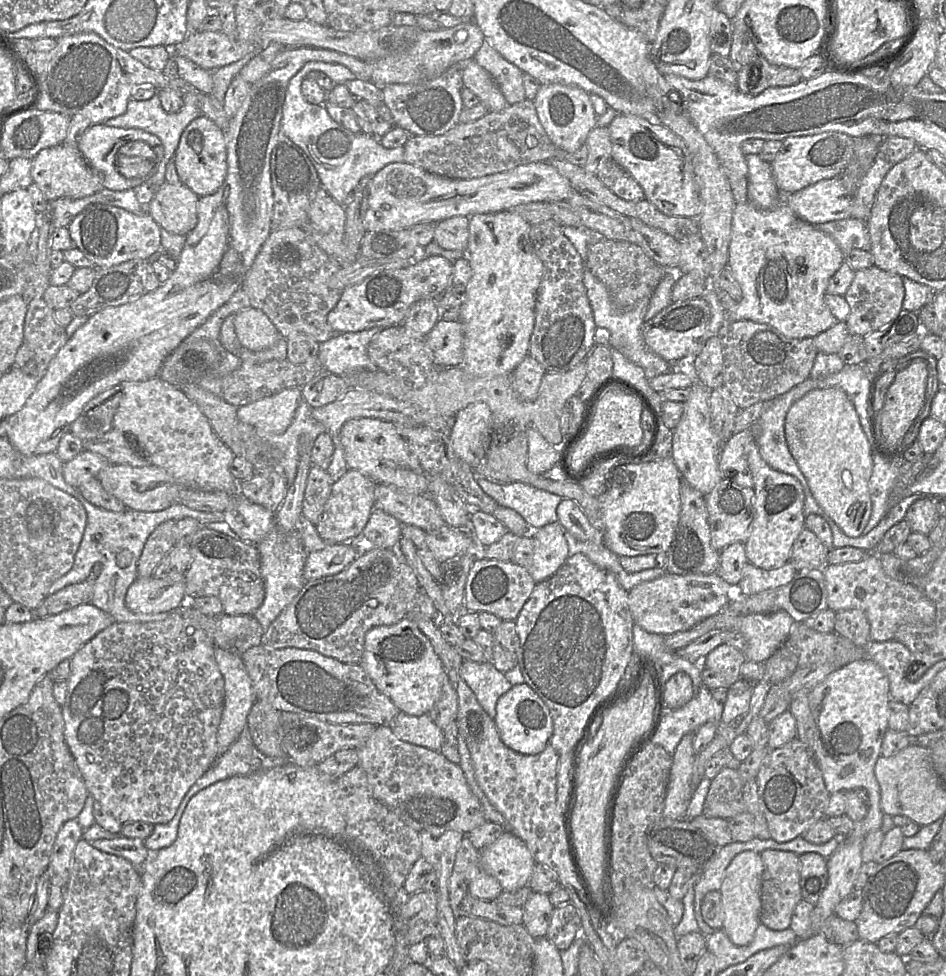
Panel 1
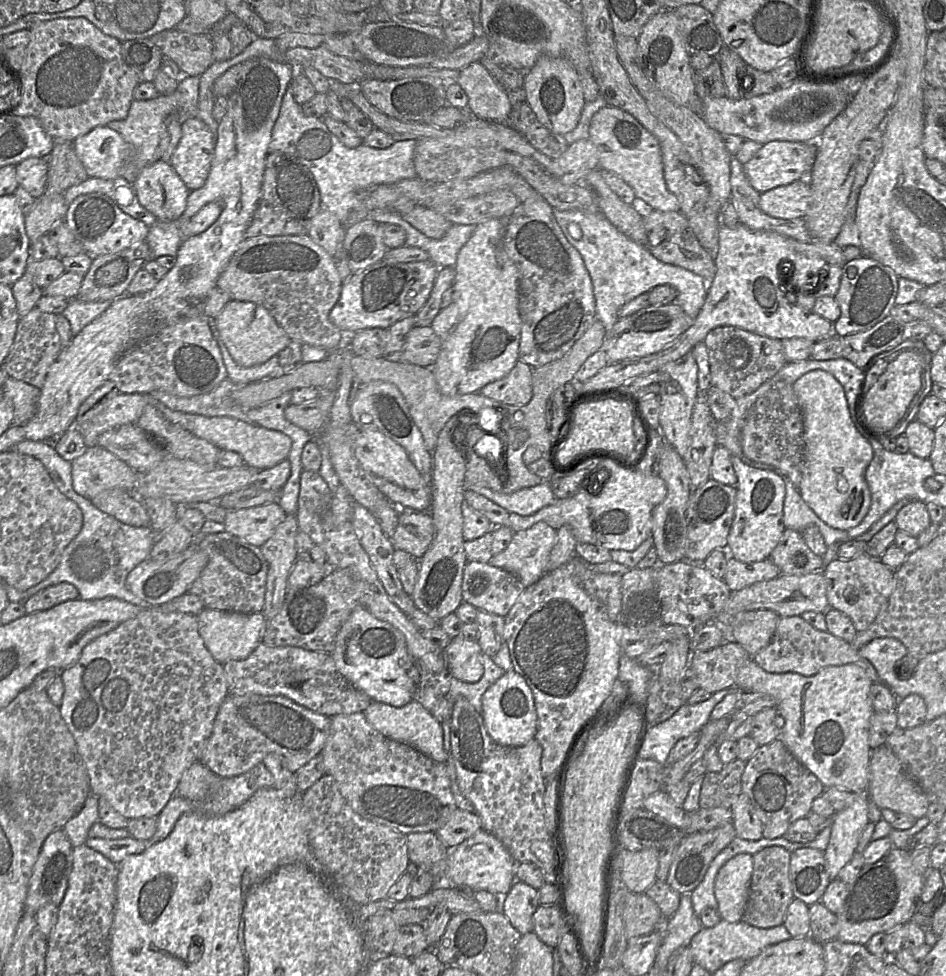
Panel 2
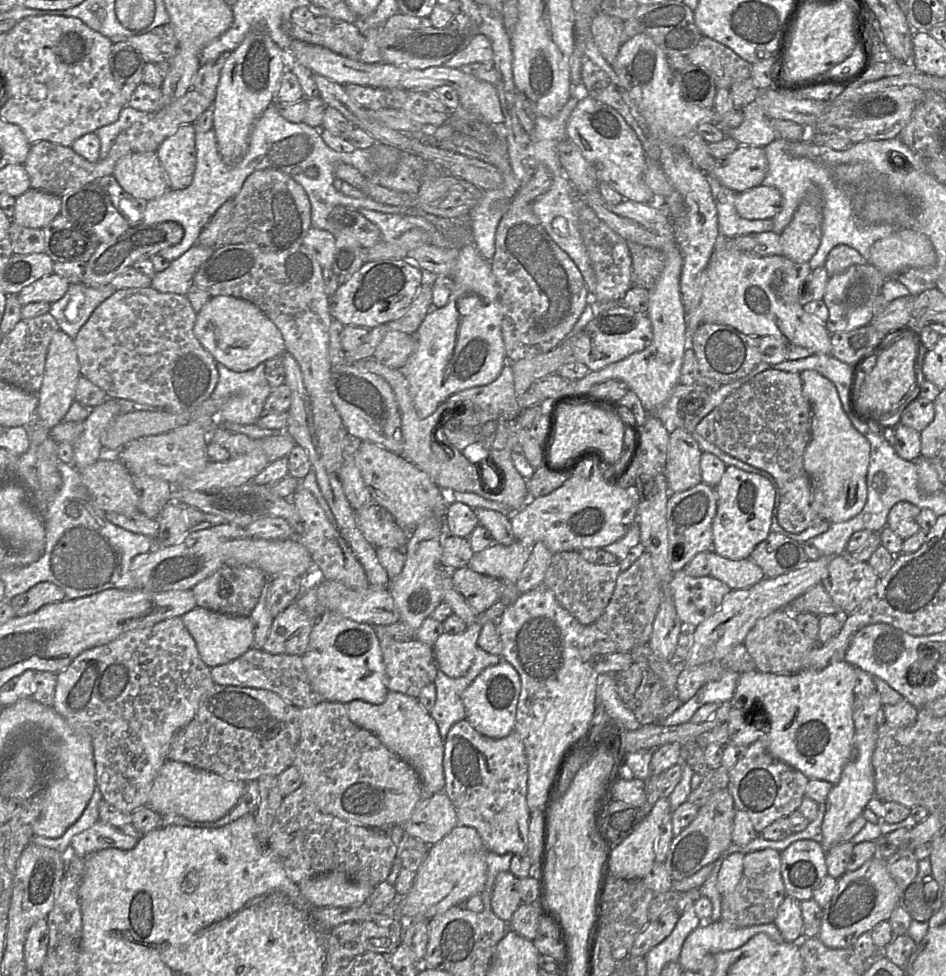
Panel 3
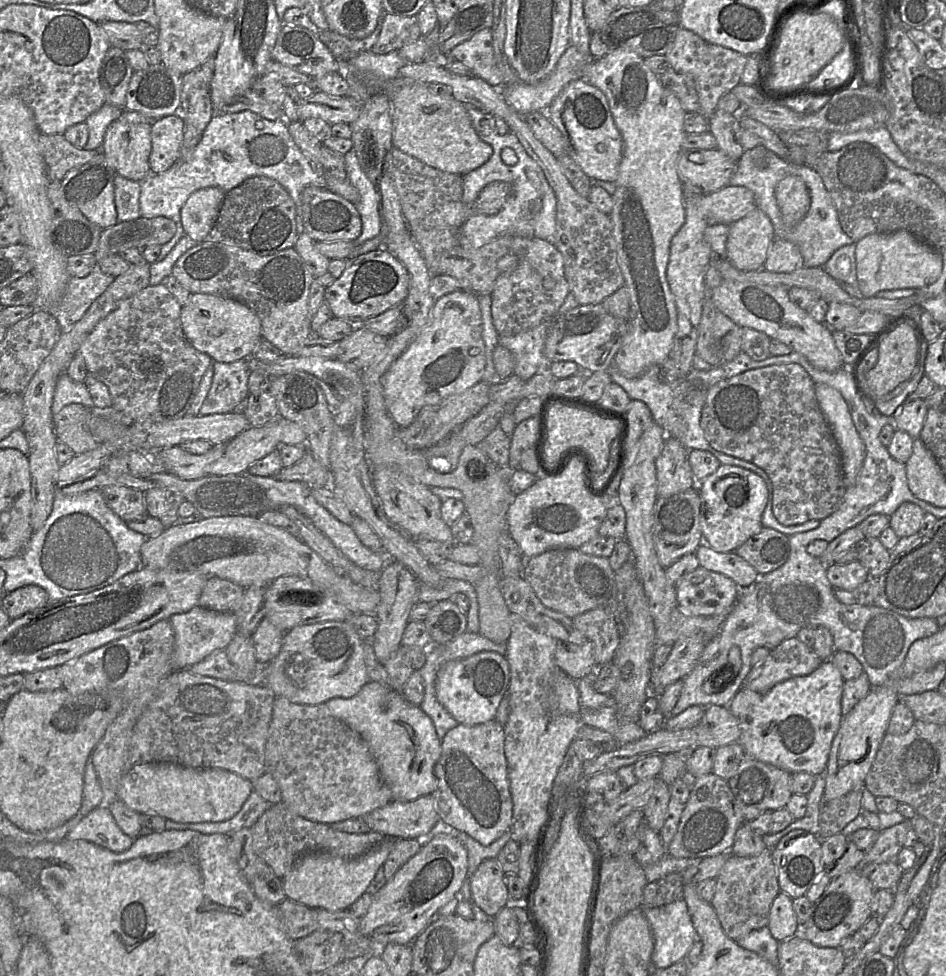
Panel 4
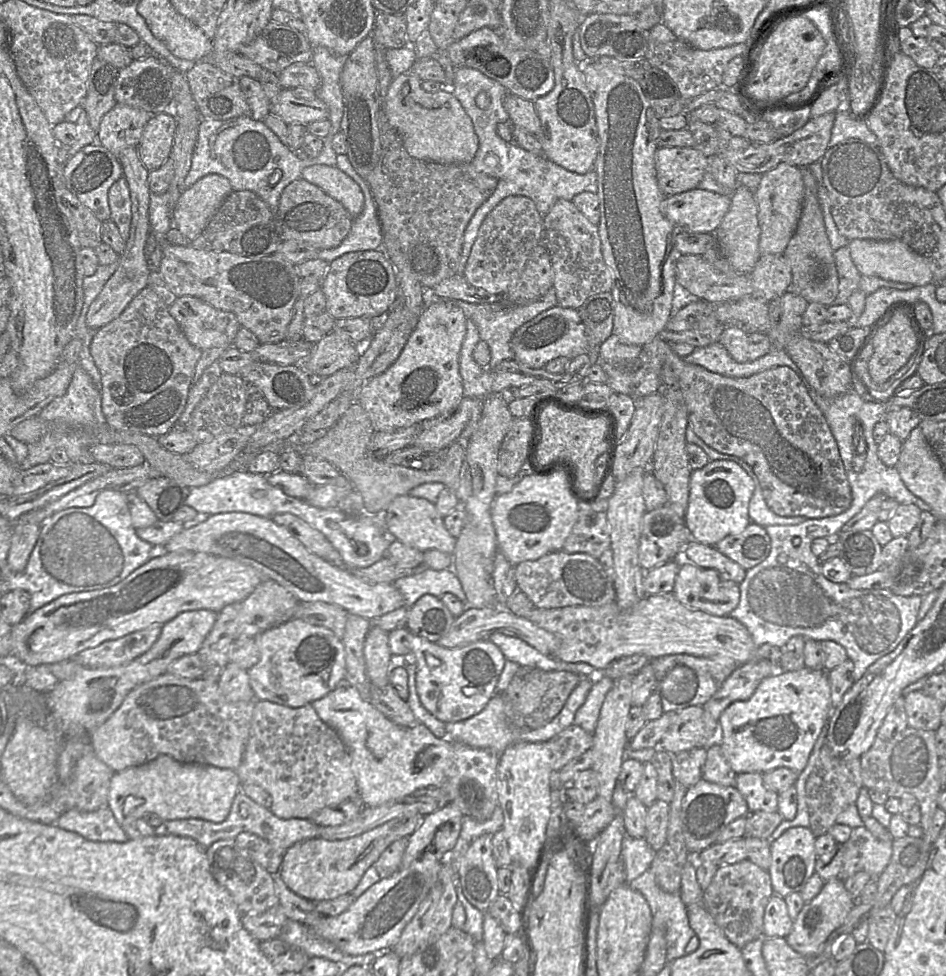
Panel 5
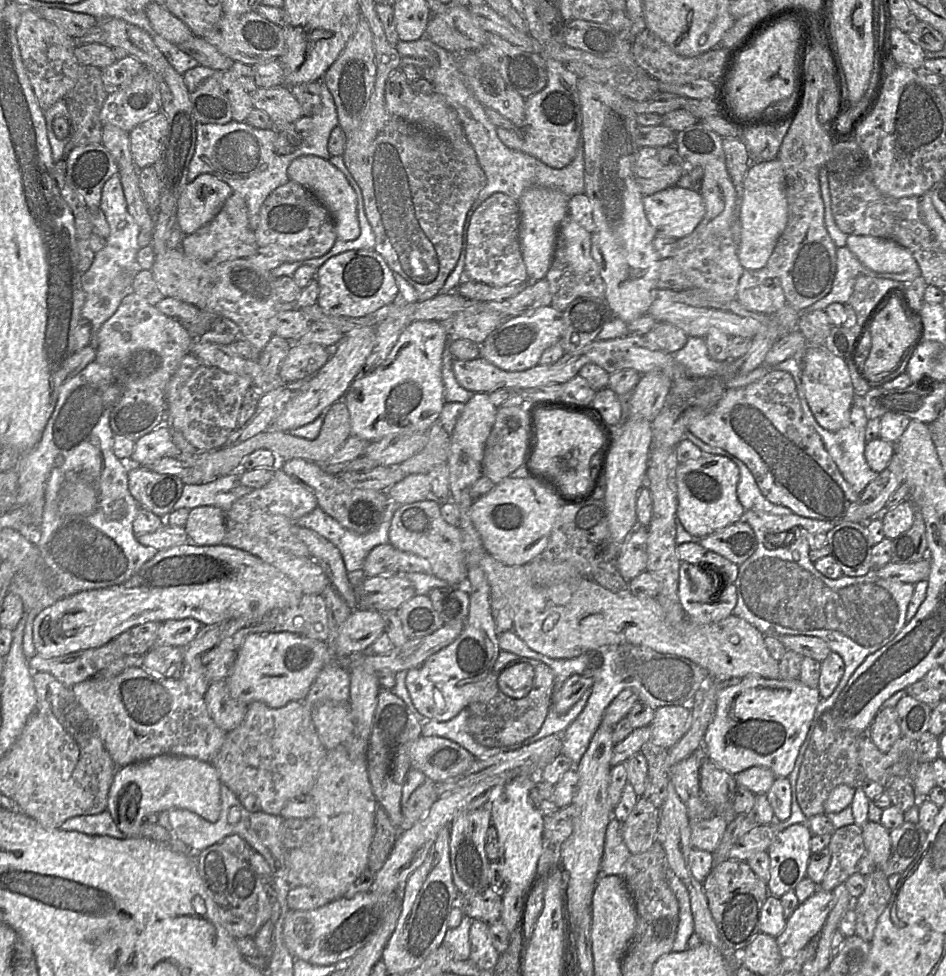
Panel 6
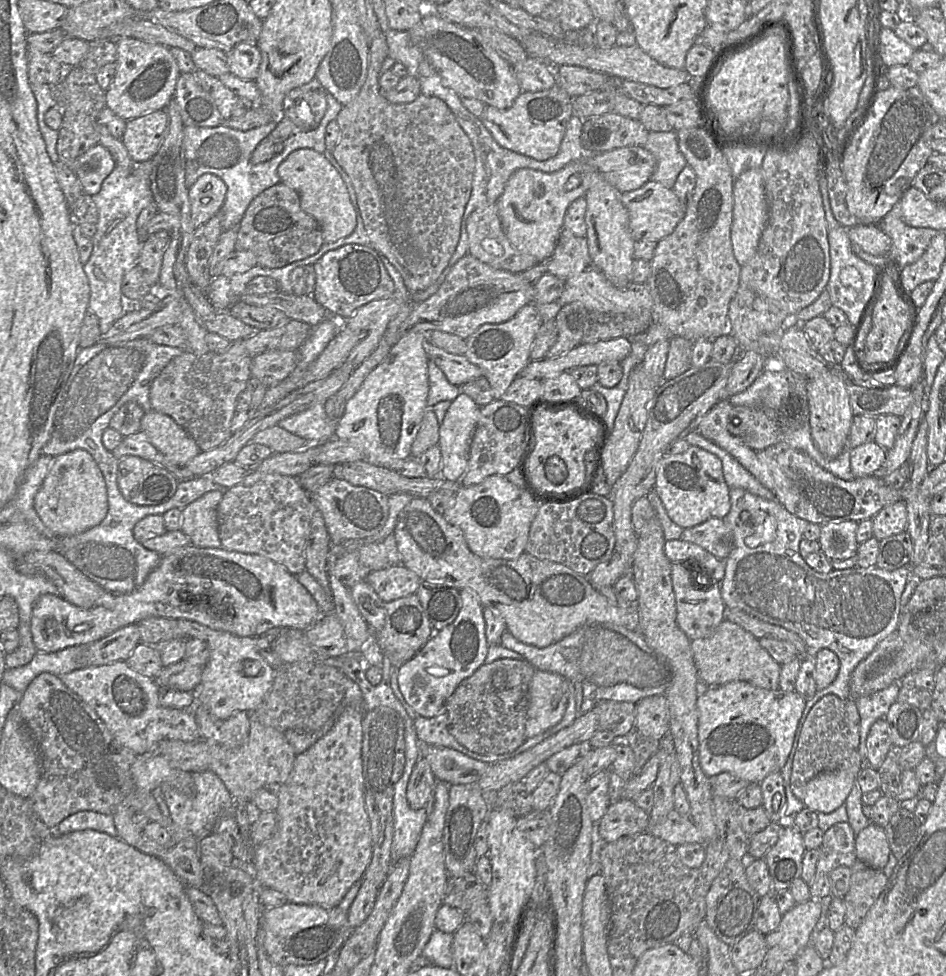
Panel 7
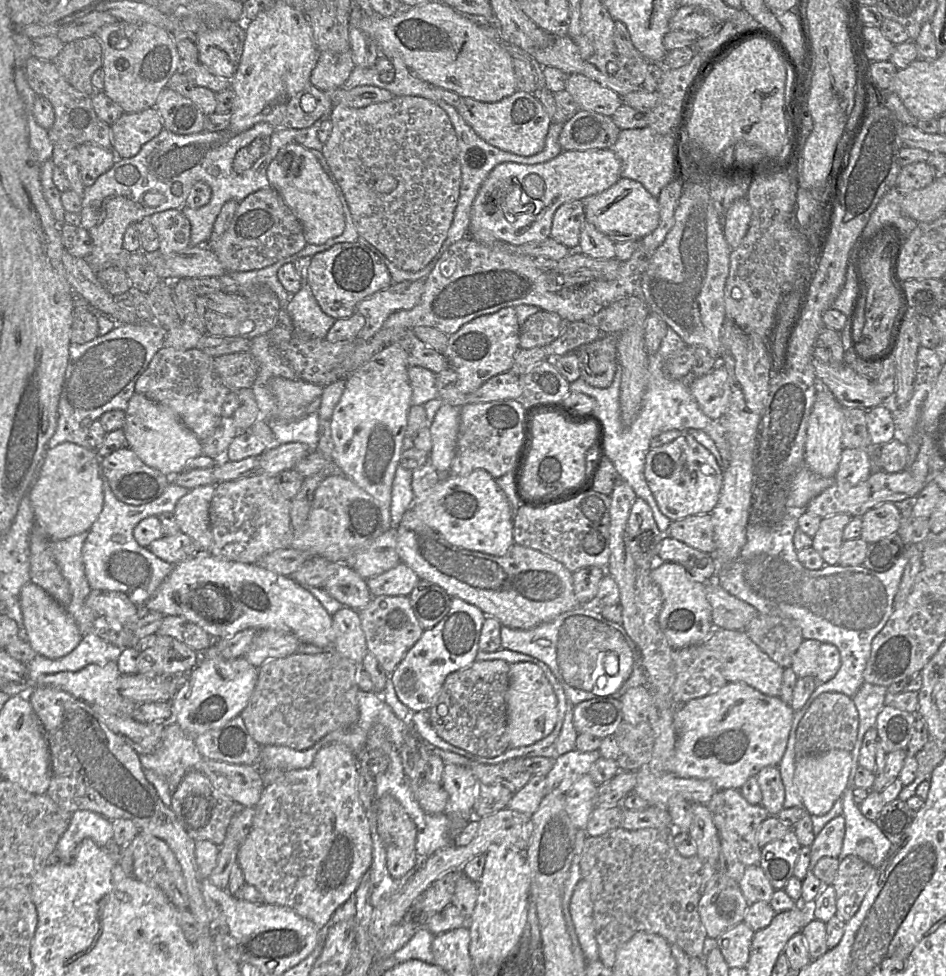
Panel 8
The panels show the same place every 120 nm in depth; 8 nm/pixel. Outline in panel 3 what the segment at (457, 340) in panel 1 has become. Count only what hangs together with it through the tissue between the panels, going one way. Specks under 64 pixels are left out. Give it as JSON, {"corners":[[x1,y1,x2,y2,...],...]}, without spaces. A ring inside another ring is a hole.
{"corners":[[390,331,376,347,373,358,388,367,402,368,413,353,415,344,413,334]]}

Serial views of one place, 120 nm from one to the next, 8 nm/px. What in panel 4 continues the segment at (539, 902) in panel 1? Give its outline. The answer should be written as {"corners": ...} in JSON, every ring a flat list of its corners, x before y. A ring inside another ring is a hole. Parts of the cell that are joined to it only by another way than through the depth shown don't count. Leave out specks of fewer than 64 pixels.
{"corners":[[496,858,484,860,476,871,468,876,472,900,490,917,495,916,502,908,506,907,510,899,504,876,505,872]]}

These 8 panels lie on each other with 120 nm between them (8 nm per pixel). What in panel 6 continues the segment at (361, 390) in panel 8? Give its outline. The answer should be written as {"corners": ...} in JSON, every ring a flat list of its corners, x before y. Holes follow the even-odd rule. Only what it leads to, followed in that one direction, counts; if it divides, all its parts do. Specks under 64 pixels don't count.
{"corners":[[418,320,400,334,384,362,367,375,360,375,342,395,351,421,352,435,378,441,390,435,428,431,439,420,445,404,442,356,451,336,437,321]]}

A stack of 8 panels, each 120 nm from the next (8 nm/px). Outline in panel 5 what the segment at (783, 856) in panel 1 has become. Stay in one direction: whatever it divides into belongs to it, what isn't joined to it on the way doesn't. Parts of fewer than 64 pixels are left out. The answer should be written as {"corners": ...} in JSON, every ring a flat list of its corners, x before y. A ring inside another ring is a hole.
{"corners":[[749,859,718,867,710,885,703,890,707,910,727,939,739,949,763,936,764,910,773,895,768,870]]}

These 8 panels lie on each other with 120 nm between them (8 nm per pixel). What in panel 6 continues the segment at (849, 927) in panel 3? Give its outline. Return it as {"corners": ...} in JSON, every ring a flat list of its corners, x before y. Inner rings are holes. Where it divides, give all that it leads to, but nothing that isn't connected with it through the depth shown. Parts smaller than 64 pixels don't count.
{"corners":[[818,889,787,918,784,931,776,937,783,959,795,957,819,933,828,917,831,901,831,891]]}

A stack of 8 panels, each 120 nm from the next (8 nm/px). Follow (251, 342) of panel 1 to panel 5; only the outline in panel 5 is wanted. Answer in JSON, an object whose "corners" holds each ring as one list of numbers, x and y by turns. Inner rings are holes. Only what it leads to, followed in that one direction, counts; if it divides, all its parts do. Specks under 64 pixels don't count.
{"corners":[[179,296,168,306,187,340,200,350,233,345,240,324,236,316,193,296]]}

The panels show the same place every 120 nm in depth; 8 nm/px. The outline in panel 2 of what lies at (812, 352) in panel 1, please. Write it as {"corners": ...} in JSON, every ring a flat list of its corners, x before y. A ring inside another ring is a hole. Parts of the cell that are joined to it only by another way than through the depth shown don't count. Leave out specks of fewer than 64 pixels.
{"corners":[[719,326,712,329,703,343,708,351,712,386,728,393,735,400,755,392,788,363,781,340,734,326]]}

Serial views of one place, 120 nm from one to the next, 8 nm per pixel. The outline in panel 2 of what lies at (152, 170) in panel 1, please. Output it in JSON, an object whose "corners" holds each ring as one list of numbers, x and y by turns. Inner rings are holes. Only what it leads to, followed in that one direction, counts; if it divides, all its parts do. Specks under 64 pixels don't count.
{"corners":[[106,125,98,126,78,136,72,145,89,177,119,178,119,170,127,159,128,145,118,132]]}

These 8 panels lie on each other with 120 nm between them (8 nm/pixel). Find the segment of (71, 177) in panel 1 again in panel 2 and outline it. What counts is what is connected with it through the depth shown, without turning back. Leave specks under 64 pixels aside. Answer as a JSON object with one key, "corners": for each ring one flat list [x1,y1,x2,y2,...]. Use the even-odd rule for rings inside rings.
{"corners":[[27,158,16,167,16,179,20,187,32,197,41,197,47,185,48,166,43,158]]}

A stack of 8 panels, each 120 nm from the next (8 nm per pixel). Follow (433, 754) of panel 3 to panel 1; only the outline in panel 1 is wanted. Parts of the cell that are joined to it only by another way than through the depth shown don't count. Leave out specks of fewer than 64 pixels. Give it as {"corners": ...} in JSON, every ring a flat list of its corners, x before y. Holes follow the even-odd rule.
{"corners":[[400,711,388,726,400,740,433,751,440,752,444,743,442,730,427,714,413,716]]}

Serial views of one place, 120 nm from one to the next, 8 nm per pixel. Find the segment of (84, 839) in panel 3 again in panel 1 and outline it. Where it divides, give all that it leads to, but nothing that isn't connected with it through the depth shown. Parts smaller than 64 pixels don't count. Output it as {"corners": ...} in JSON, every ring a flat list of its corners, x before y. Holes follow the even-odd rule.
{"corners":[[119,835,114,839,97,839,89,843,102,852,128,860,136,867,141,867,149,857,149,850,144,845,144,841,137,838]]}

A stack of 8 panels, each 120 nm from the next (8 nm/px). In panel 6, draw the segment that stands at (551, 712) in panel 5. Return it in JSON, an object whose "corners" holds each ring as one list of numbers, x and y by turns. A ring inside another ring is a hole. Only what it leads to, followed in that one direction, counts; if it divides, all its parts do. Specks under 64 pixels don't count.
{"corners":[[518,656,520,662,529,664,534,671,531,690,520,698,505,695,498,687,498,674,492,672,483,681,483,689,467,706,468,731,479,744,486,747,505,747,525,741,534,736,543,725,552,706,556,691,556,678,547,665,541,661]]}

